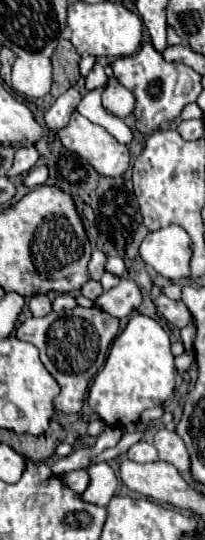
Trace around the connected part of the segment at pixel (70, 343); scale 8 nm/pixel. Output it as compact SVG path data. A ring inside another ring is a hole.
M75 306L73 310L67 310L63 314L51 312L43 318L27 318L17 328L17 338L23 342L31 342L41 352L41 362L49 370L49 374L57 380L61 392L55 396L53 406L59 412L75 414L83 406L83 398L89 386L89 380L97 374L97 370L105 364L109 344L119 334L119 320L103 312L101 308L81 308ZM39 336L49 336L45 348L39 346Z

